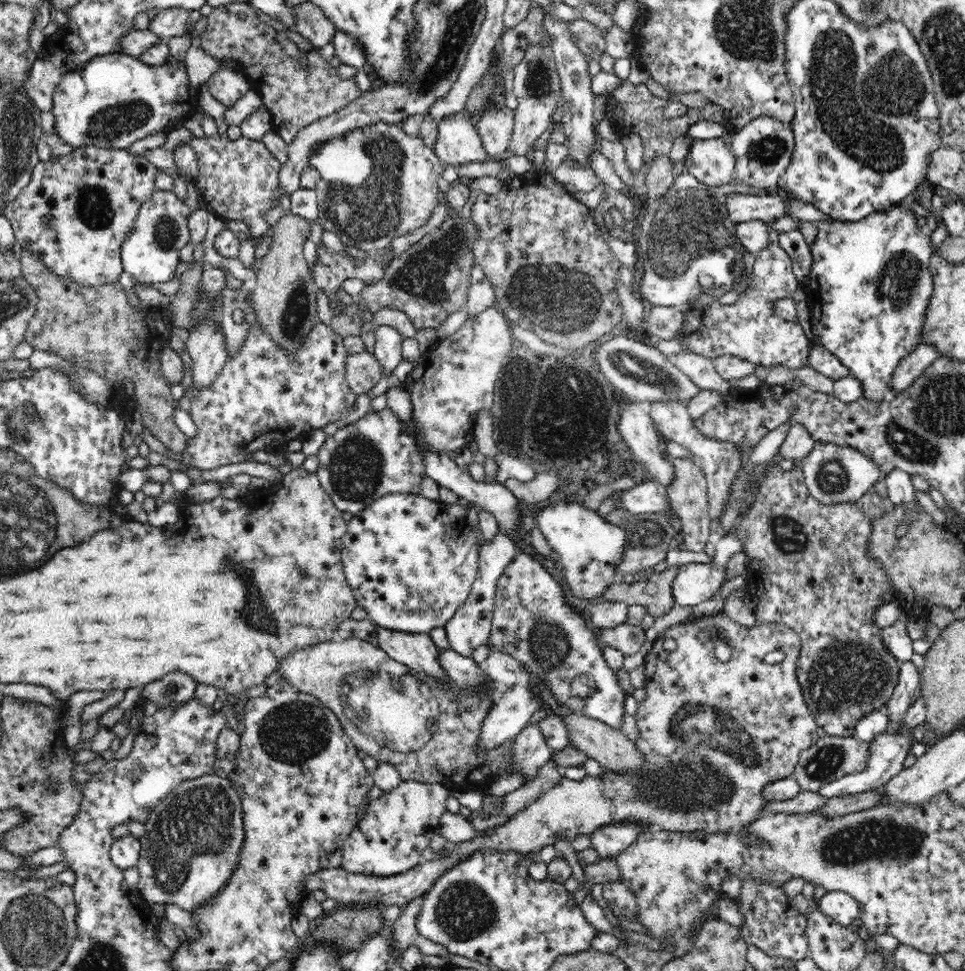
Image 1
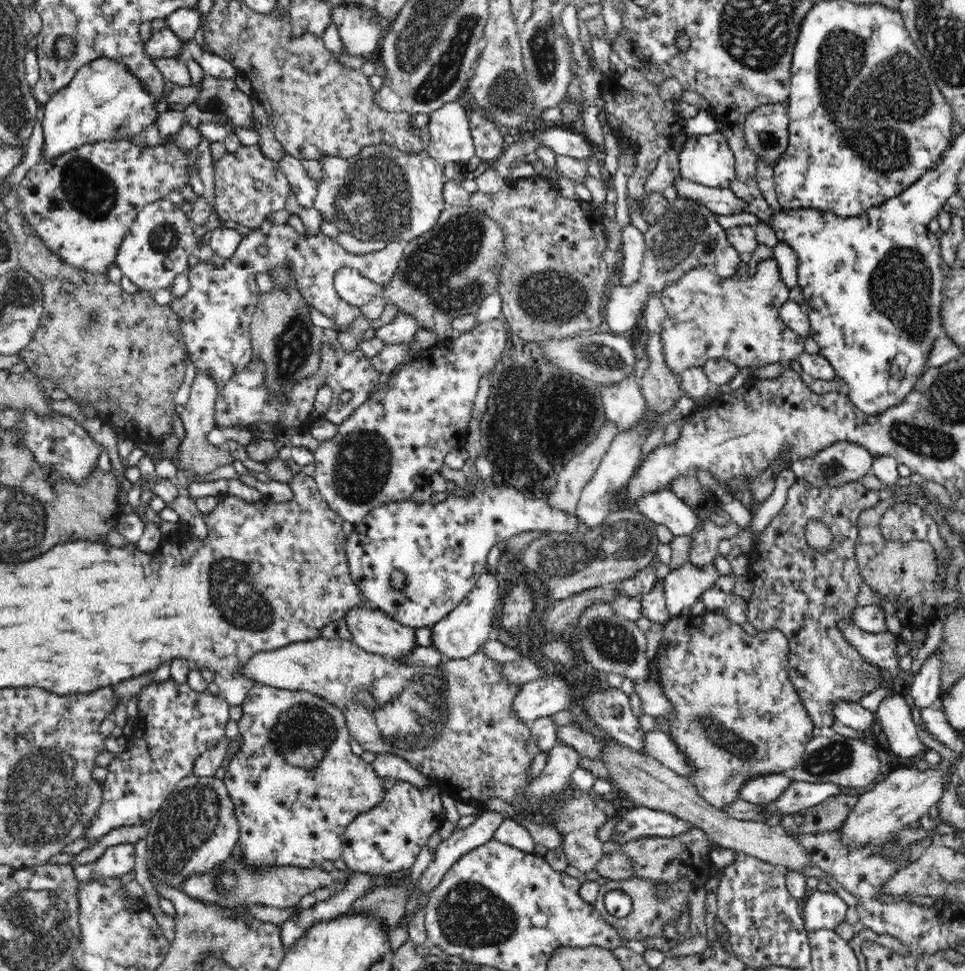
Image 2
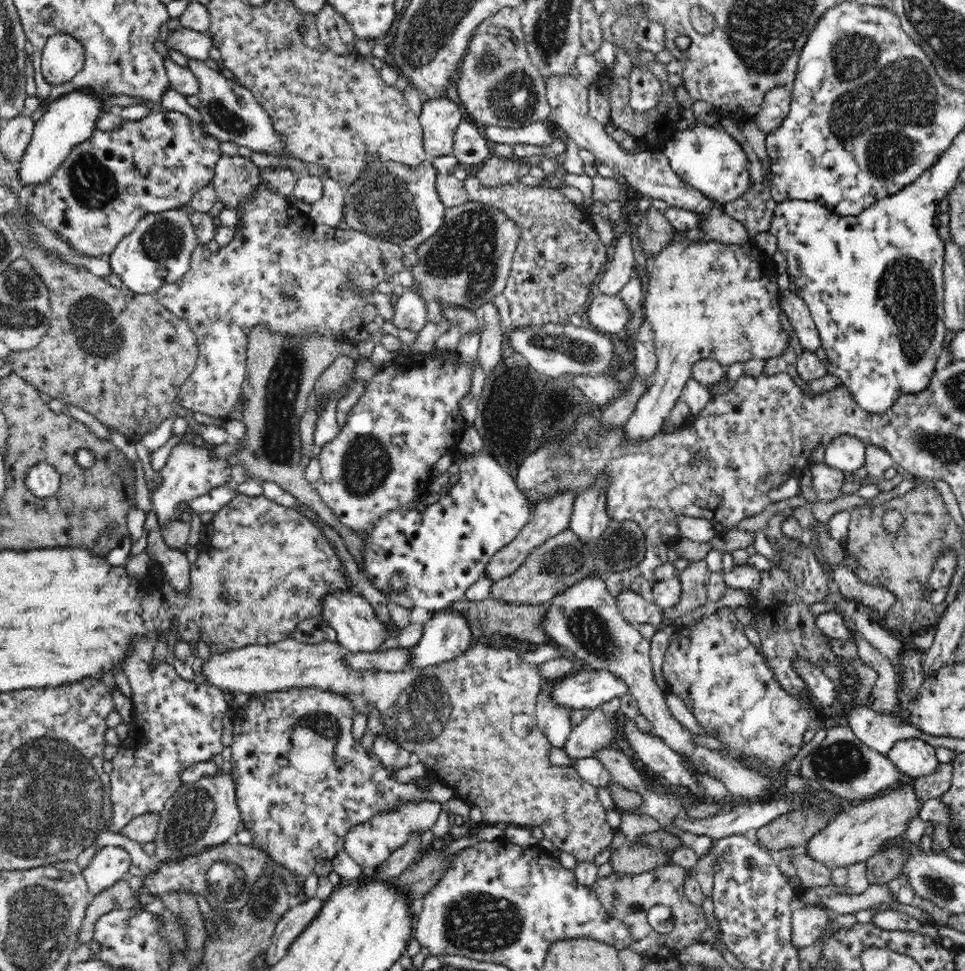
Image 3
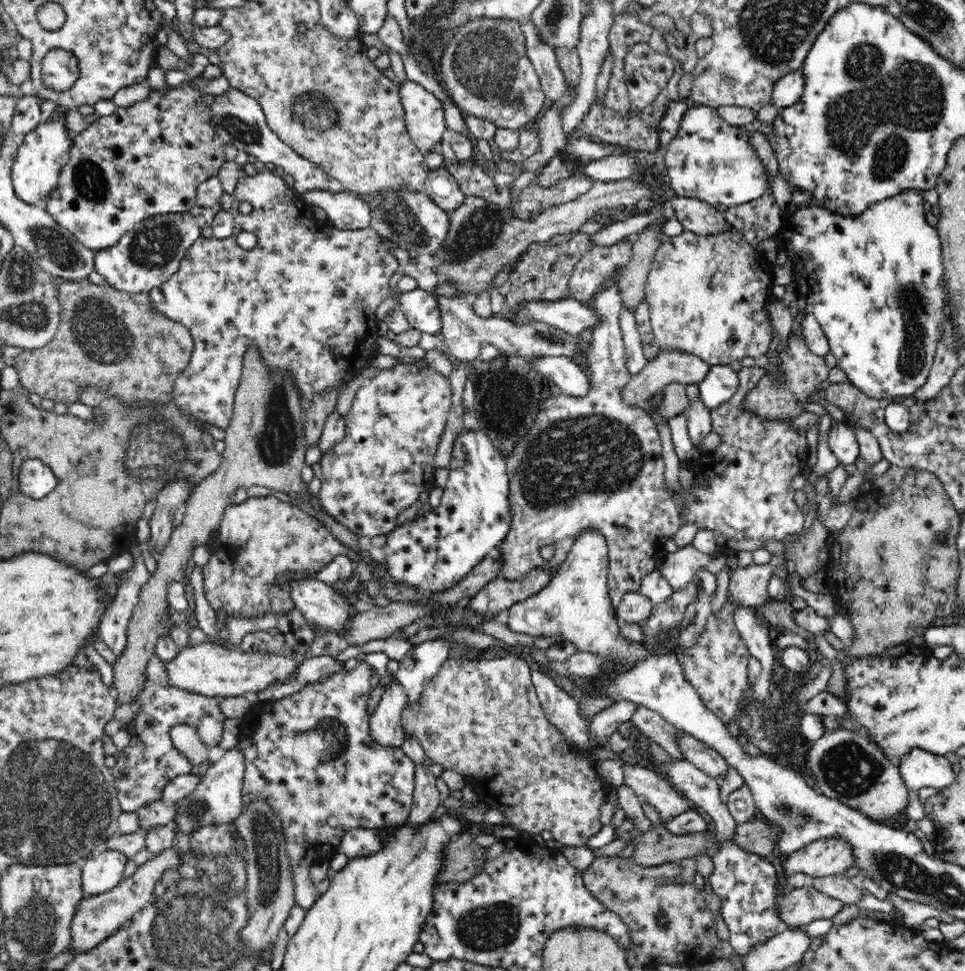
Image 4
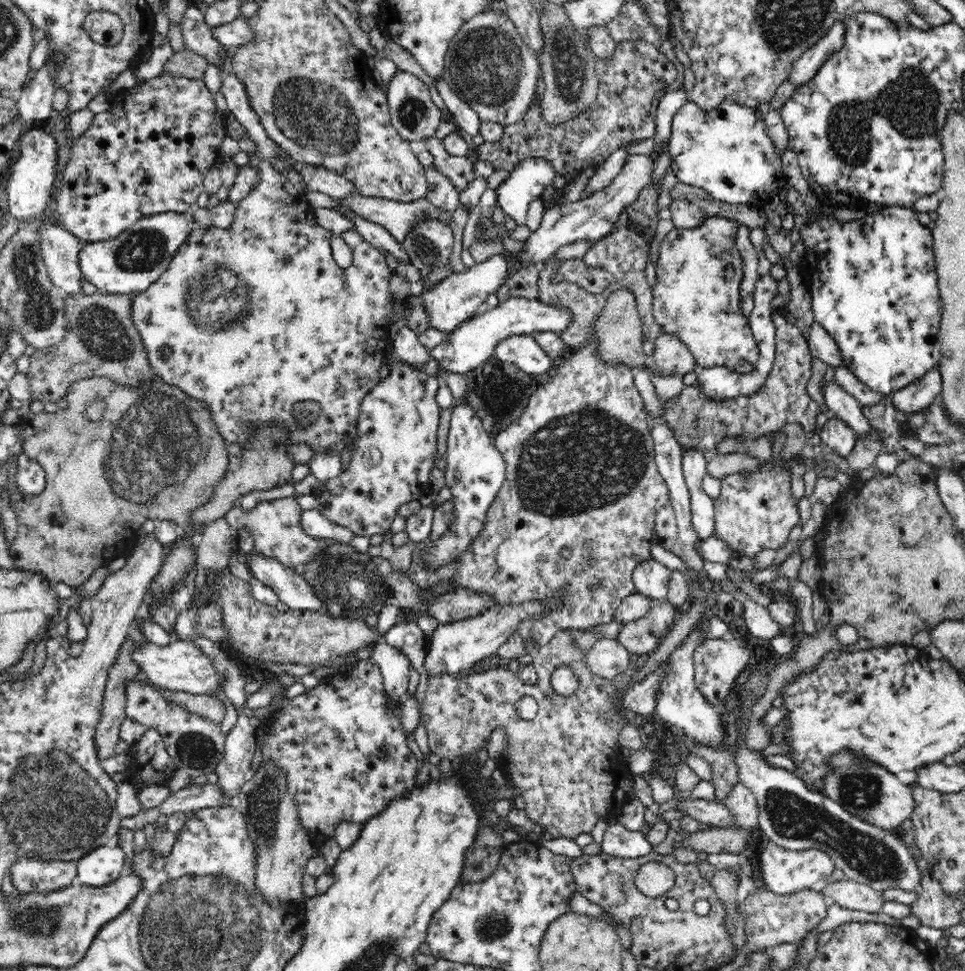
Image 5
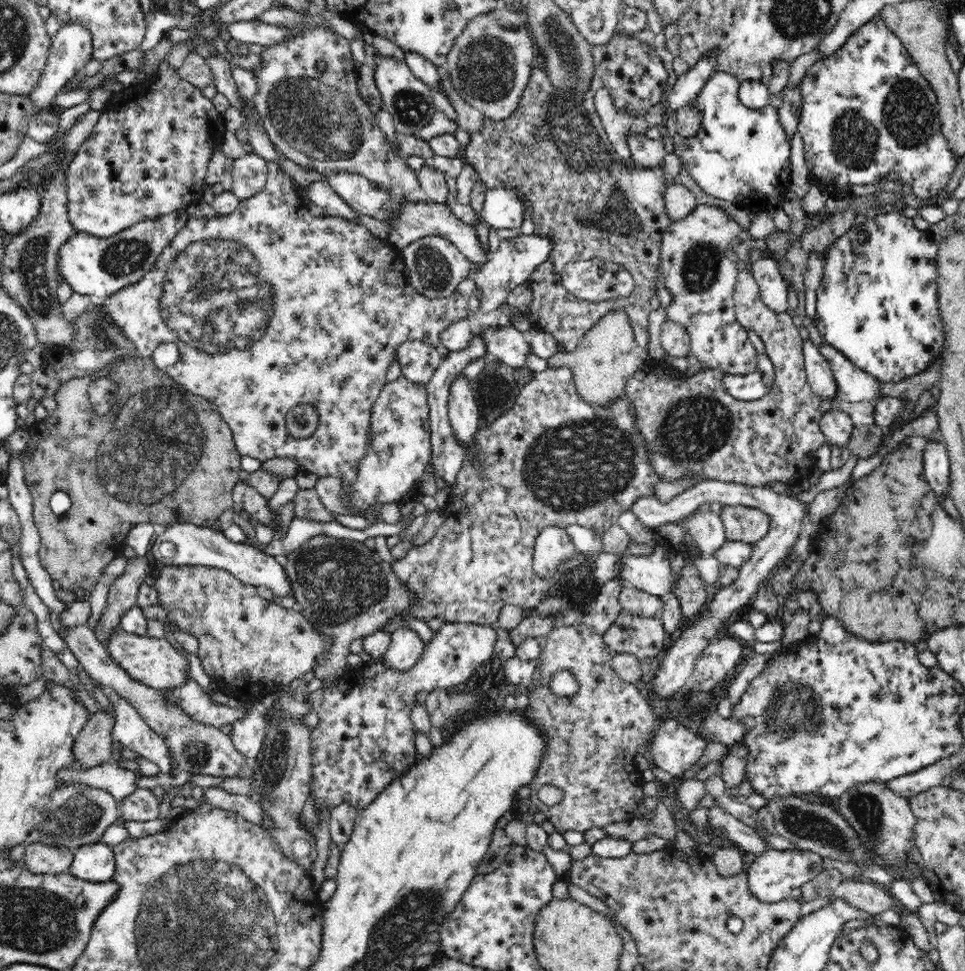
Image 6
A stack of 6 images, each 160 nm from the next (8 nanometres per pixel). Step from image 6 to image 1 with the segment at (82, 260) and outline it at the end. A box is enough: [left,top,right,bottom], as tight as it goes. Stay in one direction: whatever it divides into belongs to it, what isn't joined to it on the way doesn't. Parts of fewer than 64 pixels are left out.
[121,189,192,283]

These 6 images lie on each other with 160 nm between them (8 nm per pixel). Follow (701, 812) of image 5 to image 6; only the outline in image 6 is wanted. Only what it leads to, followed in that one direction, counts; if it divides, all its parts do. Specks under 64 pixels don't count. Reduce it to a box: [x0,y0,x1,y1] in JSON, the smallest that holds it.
[708,806,770,857]

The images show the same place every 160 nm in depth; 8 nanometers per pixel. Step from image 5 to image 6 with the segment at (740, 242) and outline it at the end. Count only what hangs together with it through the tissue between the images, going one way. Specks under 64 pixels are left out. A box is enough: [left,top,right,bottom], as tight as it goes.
[625,270,826,487]

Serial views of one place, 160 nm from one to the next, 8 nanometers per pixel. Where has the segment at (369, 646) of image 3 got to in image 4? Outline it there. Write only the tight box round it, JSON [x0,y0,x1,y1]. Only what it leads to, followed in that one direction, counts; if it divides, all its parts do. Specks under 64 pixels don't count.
[289,578,357,633]

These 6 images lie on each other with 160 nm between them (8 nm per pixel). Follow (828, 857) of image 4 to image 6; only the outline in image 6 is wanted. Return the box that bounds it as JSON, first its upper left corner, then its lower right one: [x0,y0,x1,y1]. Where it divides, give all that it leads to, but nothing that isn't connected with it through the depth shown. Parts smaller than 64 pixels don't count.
[747,850,824,902]

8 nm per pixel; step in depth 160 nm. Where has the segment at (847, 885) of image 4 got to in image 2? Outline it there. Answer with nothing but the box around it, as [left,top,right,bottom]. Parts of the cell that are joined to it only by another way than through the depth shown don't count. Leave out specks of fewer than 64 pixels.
[600,742,813,870]

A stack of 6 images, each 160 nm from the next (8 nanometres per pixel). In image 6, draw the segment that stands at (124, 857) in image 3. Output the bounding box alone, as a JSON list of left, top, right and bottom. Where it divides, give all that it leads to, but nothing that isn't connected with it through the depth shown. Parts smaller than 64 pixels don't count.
[68,842,114,882]

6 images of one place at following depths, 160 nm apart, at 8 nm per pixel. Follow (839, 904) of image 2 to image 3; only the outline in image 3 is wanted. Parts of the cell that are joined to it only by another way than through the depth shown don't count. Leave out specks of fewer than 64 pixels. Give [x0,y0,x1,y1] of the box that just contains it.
[791,904,828,948]

